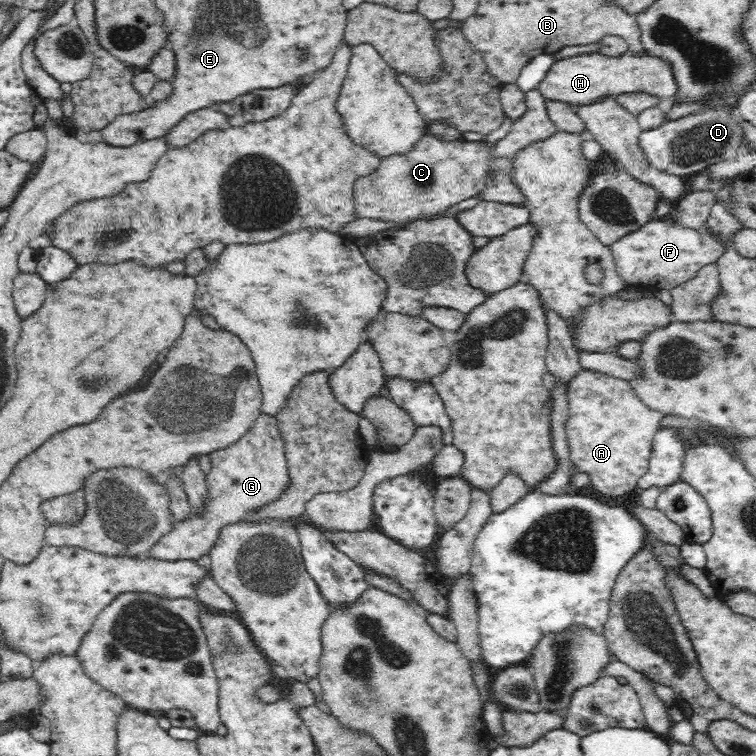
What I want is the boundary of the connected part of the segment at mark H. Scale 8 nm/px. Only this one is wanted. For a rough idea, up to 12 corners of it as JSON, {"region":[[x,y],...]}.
{"region":[[628,49],[557,60],[544,97],[580,108],[679,96],[671,60]]}

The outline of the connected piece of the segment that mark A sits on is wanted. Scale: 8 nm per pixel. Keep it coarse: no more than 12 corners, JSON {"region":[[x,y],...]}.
{"region":[[627,381],[570,384],[570,458],[591,485],[633,490],[662,416]]}

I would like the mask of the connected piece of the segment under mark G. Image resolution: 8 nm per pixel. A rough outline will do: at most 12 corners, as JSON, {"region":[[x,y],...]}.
{"region":[[263,412],[206,453],[201,507],[148,556],[194,561],[224,528],[294,484],[280,420]]}

